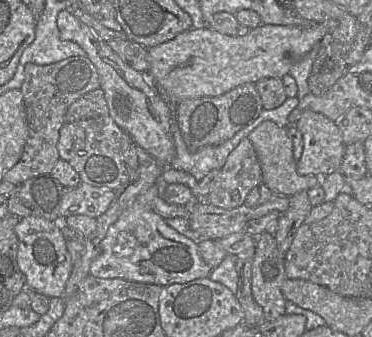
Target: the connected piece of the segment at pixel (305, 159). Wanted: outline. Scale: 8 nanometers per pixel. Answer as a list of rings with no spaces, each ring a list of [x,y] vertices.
[[[306,110],[295,126],[303,138],[302,155],[296,165],[298,174],[322,179],[340,171],[346,145],[335,122],[320,113]]]

